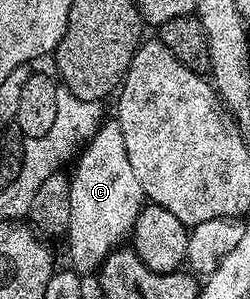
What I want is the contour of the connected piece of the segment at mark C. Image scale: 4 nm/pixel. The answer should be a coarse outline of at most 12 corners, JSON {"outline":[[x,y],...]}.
{"outline":[[115,119],[82,148],[65,241],[85,277],[147,200]]}

